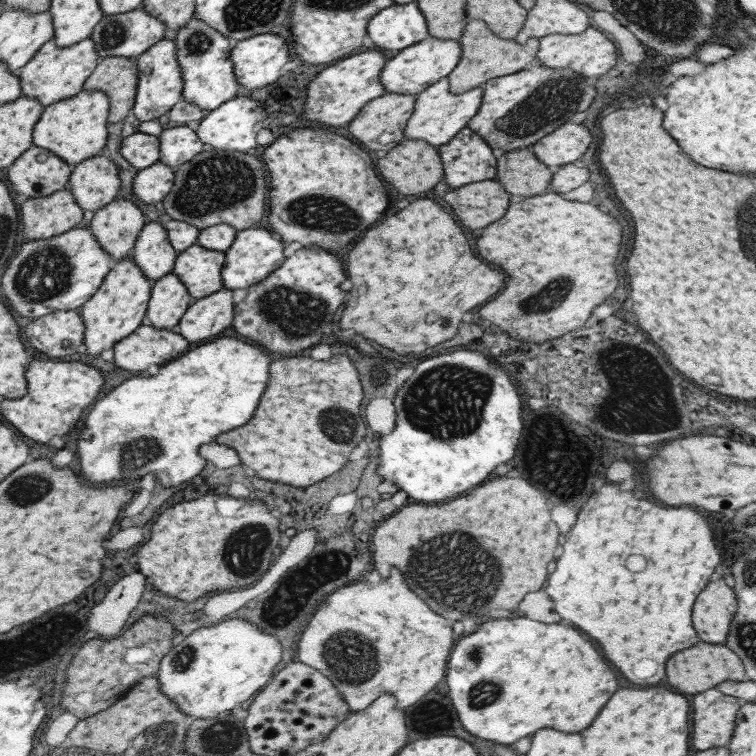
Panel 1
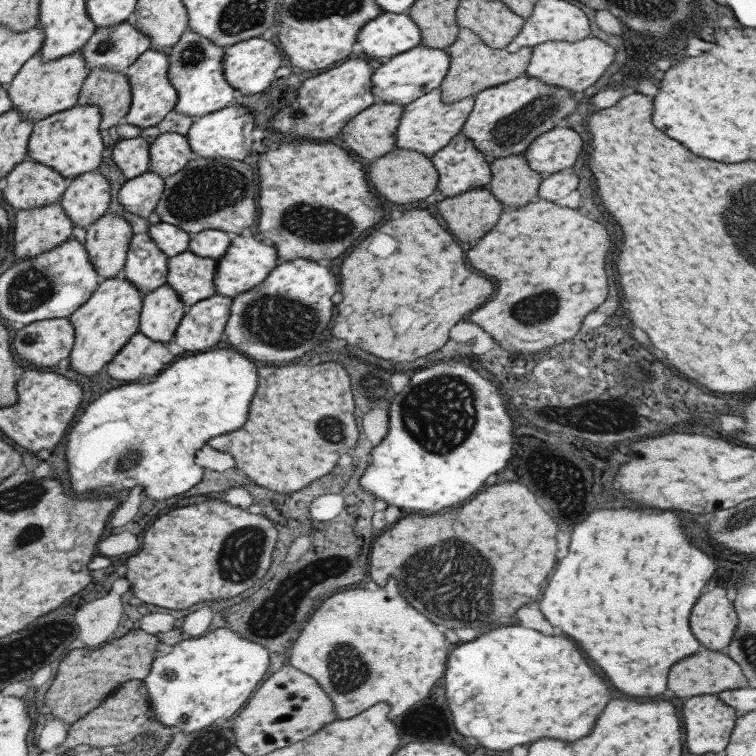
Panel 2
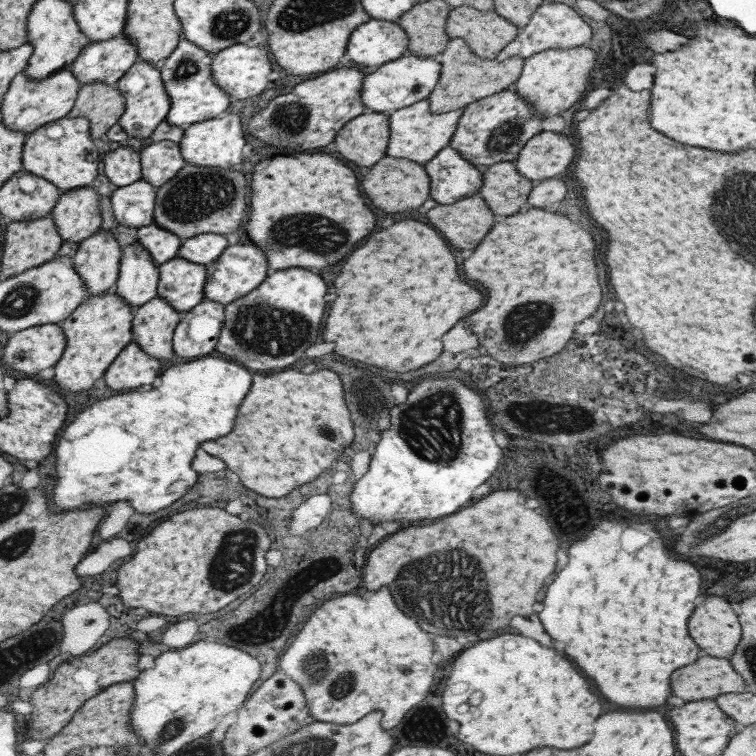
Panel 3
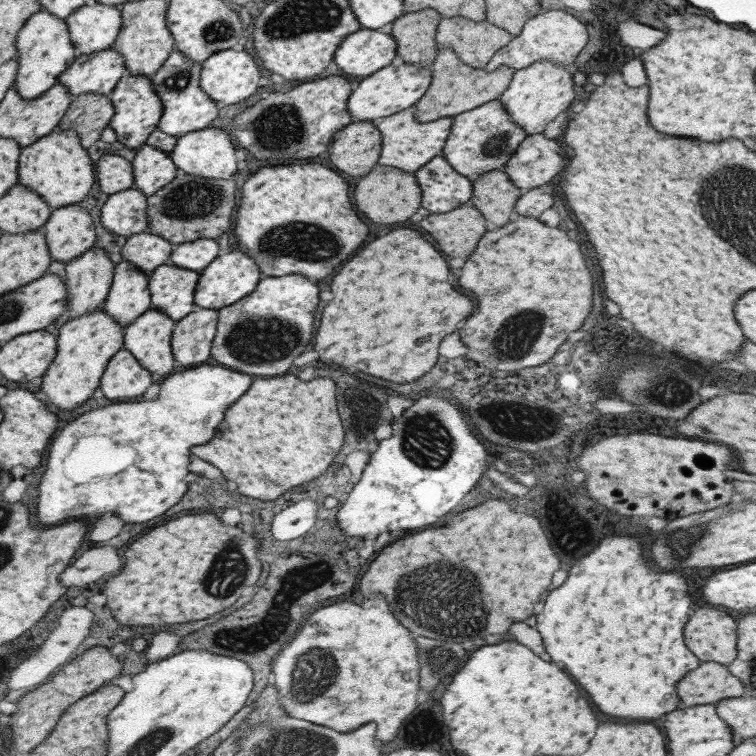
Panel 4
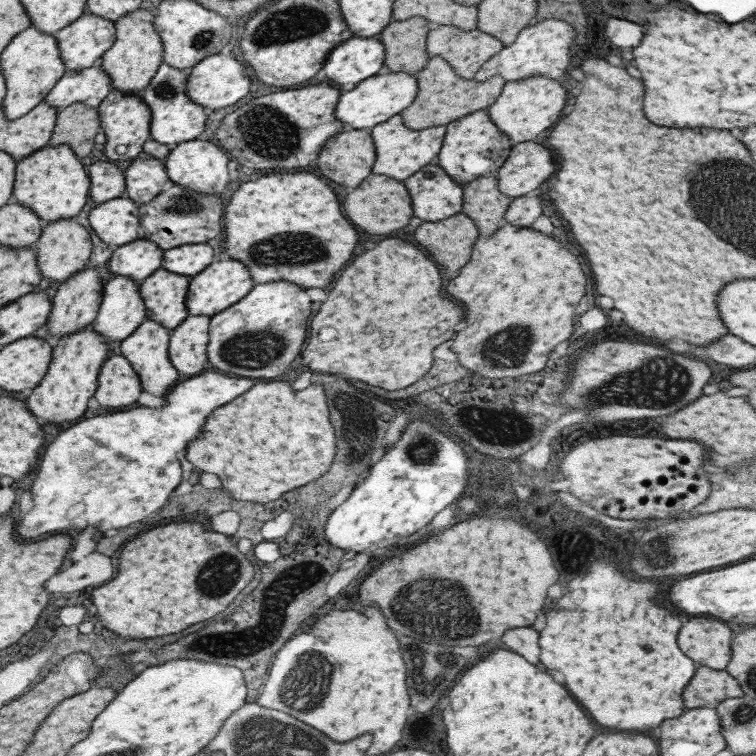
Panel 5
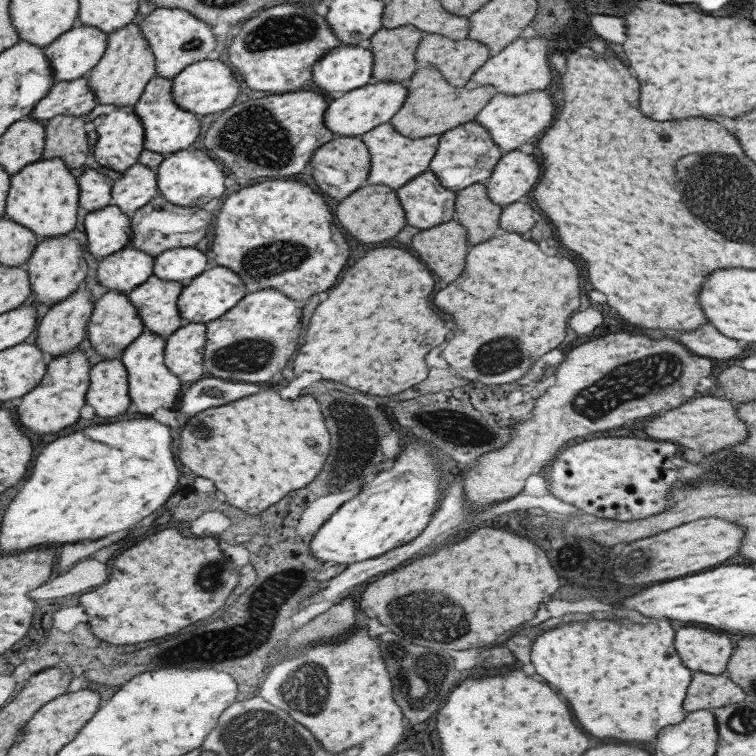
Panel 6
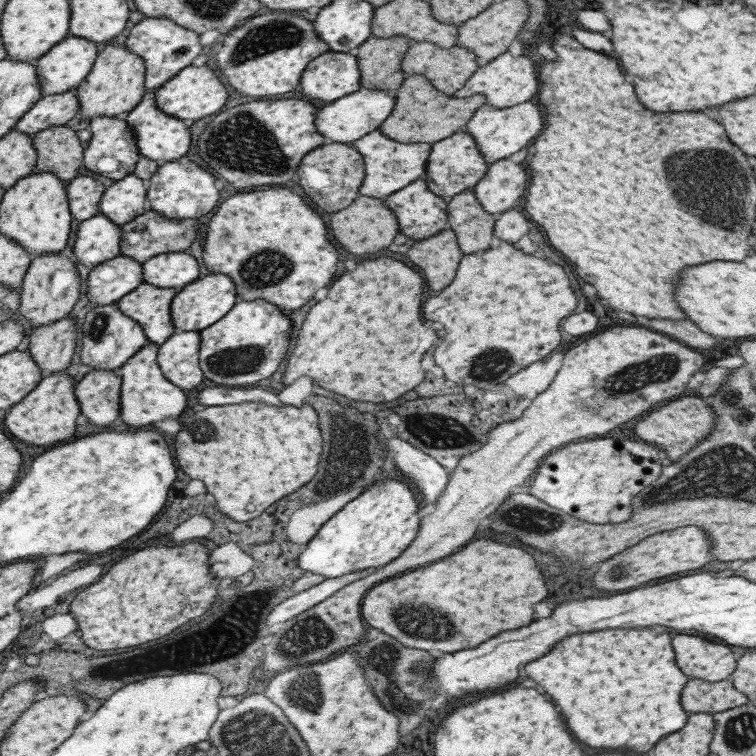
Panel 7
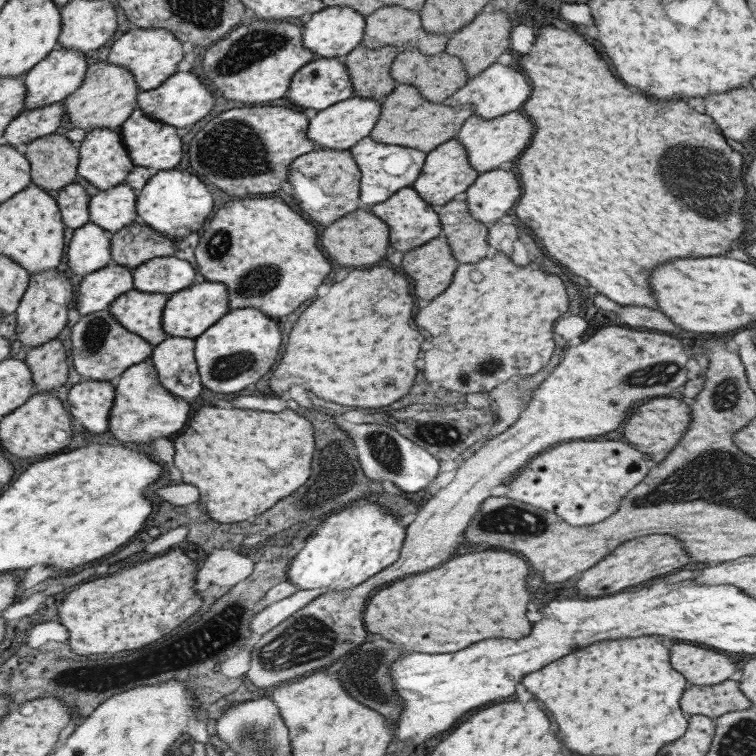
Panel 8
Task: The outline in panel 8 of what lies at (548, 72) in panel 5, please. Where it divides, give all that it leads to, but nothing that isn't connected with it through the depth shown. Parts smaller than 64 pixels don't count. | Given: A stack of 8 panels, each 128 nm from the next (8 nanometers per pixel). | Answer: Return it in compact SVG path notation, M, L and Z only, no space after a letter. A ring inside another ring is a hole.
M496 61L475 76L468 77L466 84L458 91L443 100L444 106L469 105L473 106L472 113L477 113L484 120L490 120L515 110L520 110L531 93L527 78L514 65L503 65Z

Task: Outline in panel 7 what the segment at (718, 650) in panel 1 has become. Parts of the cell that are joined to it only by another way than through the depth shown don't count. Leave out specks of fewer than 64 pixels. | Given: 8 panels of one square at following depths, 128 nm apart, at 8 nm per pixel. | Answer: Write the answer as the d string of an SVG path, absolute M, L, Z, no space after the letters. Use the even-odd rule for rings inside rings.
M729 678L717 682L688 679L680 694L680 706L688 714L715 714L747 705L743 693L735 690Z

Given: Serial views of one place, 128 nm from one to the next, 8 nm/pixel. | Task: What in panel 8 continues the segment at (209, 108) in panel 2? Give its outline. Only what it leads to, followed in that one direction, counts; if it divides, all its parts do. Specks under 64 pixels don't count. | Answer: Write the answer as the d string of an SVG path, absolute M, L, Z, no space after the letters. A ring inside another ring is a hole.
M139 109L133 110L133 113L126 118L117 131L121 135L121 141L127 149L127 154L133 166L167 170L177 166L183 158L183 144L181 137L177 135L177 130L173 126L151 120Z

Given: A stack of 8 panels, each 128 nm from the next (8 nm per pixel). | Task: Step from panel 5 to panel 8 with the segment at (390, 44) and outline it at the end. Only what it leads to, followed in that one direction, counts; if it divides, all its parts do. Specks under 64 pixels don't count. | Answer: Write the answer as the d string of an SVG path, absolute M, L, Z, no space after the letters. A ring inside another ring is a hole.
M359 43L339 57L347 69L353 97L381 100L391 93L397 82L390 75L390 66L399 50L395 45L371 49Z

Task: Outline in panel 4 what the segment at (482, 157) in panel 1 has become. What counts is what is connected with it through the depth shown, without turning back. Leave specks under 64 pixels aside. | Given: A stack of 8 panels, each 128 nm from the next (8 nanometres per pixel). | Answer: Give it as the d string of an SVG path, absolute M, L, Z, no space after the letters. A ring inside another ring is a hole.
M442 155L435 156L430 162L418 168L413 175L421 189L420 206L430 213L444 213L453 210L459 205L467 204L471 198L471 181L452 169Z

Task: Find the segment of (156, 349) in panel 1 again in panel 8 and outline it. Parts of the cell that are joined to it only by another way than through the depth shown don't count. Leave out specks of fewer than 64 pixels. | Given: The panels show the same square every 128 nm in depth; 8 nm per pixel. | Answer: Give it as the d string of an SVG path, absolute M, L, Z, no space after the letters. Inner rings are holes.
M88 379L74 384L64 404L72 419L80 422L85 430L102 433L109 426L109 410L113 404L114 385L111 381Z

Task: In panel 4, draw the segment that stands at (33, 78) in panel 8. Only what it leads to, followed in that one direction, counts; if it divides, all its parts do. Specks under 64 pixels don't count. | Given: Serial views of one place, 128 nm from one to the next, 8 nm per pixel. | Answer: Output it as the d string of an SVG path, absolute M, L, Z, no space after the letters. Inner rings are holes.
M97 1L85 2L65 17L75 54L83 56L105 50L115 42L121 28L120 9Z

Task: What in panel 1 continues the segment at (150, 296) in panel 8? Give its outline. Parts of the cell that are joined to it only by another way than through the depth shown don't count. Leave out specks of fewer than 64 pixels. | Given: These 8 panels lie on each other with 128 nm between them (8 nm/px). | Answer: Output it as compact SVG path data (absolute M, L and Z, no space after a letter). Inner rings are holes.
M195 244L178 253L171 272L184 283L192 300L197 300L223 289L223 260L223 251L207 250Z

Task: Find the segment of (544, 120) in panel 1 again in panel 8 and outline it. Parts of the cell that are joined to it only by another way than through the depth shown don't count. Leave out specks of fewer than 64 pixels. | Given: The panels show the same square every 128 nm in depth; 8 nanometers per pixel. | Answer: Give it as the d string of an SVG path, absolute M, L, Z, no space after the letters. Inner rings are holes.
M450 138L426 154L423 168L421 168L419 176L415 178L415 182L412 182L411 187L419 193L419 197L425 203L437 208L453 199L455 194L465 192L477 175L477 171L469 165L467 151L463 150L463 146L457 139Z

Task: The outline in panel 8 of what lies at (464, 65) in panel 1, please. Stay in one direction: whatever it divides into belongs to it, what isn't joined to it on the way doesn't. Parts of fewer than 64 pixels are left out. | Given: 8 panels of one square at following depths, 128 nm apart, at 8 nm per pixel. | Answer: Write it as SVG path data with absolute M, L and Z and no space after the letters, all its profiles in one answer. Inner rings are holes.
M397 84L391 93L381 99L381 111L374 128L368 134L375 142L417 149L425 154L437 145L454 138L473 110L473 106L444 106L422 98L413 85Z

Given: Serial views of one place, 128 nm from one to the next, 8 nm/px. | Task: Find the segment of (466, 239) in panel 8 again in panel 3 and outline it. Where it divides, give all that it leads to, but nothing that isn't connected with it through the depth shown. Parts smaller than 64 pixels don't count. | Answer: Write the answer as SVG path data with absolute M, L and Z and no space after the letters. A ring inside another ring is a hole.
M499 162L481 169L481 186L477 196L487 203L496 218L506 217L528 208L527 194L535 182L519 175L515 163Z

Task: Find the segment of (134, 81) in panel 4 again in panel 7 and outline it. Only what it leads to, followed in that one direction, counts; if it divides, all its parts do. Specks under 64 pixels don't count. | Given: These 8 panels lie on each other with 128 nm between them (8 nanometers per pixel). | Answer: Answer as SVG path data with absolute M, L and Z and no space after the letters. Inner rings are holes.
M123 115L115 117L93 116L90 121L85 123L85 126L91 131L87 148L83 149L82 154L82 164L88 170L115 181L134 171L135 163L137 163L140 154L137 152L137 145L135 145L135 135Z

